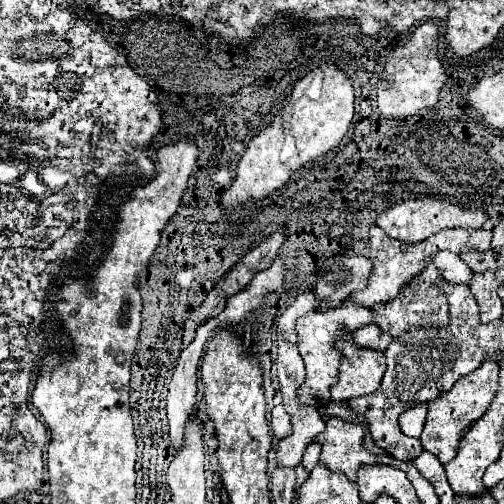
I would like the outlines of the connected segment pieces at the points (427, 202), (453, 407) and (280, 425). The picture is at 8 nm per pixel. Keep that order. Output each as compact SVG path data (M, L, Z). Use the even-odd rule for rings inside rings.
M425 196L425 198L409 198L409 200L395 202L393 206L385 208L385 212L381 212L377 216L375 224L379 228L383 228L389 236L413 244L413 242L421 242L427 236L437 234L439 230L445 230L445 228L457 228L457 226L461 226L461 228L477 230L487 220L489 220L489 216L481 208L465 208L465 206L455 204L451 200L441 200L441 198L435 198L435 196L431 200L431 196Z
M485 358L481 362L481 368L477 368L475 372L467 374L467 376L461 376L457 380L457 384L449 390L449 392L443 392L441 396L433 398L427 408L427 420L425 420L425 428L421 432L421 444L427 452L433 452L433 456L439 458L441 464L449 462L455 458L455 452L457 452L457 444L463 436L463 432L479 418L485 414L485 410L489 408L491 400L493 400L493 394L497 392L497 376L499 376L499 364L491 358Z
M275 404L275 408L271 410L271 430L277 438L289 434L289 414L285 412L283 404Z

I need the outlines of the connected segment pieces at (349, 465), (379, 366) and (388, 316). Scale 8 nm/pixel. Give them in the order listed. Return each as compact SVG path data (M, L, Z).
M329 418L325 432L321 432L321 436L315 440L323 446L321 462L333 472L343 472L351 482L355 482L361 466L381 464L377 456L365 448L363 438L365 426L361 422Z
M337 332L335 350L341 354L341 364L339 380L331 386L331 400L349 400L379 388L385 372L383 352L361 348L351 338L345 340L341 332Z
M431 262L421 276L415 276L411 280L411 284L407 284L405 288L401 288L401 294L397 294L393 300L385 302L385 304L373 304L369 310L375 316L375 324L379 328L383 328L385 332L389 332L391 336L399 336L401 330L409 330L409 328L419 328L419 326L439 326L443 328L447 324L449 318L449 304L445 304L445 296L441 296L441 282L443 276L437 272L435 264Z

